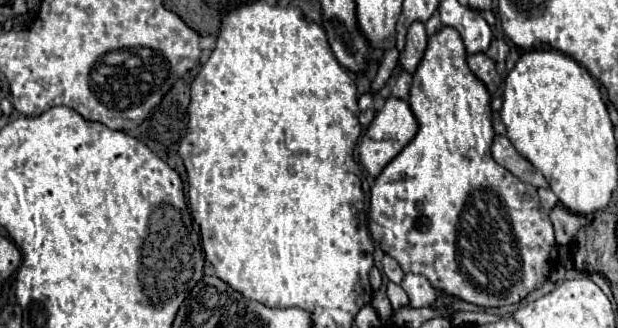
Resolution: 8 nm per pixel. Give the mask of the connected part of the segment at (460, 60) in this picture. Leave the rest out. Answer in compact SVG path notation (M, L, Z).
M443 28L439 30L435 36L429 38L425 56L421 60L421 64L417 66L415 74L413 74L413 86L411 86L411 98L409 98L411 110L419 122L419 132L415 134L415 138L393 158L393 162L389 162L383 172L377 176L373 188L371 188L371 200L369 200L369 232L373 236L373 240L381 246L381 250L385 254L389 254L391 258L395 258L399 262L399 266L403 268L403 272L413 272L419 276L425 276L433 288L443 290L449 296L457 296L465 302L471 302L475 306L481 308L501 308L501 306L511 306L511 304L519 304L529 292L541 288L549 274L551 268L557 260L557 242L553 236L553 224L549 220L547 210L541 206L539 196L537 196L537 188L531 184L521 182L519 178L515 178L509 170L505 170L503 166L499 166L493 158L491 158L491 142L493 142L493 126L491 126L491 96L487 92L487 88L483 86L483 82L479 82L479 78L475 78L475 74L471 74L469 66L467 66L467 52L463 46L463 40L459 36L459 32L455 28Z

